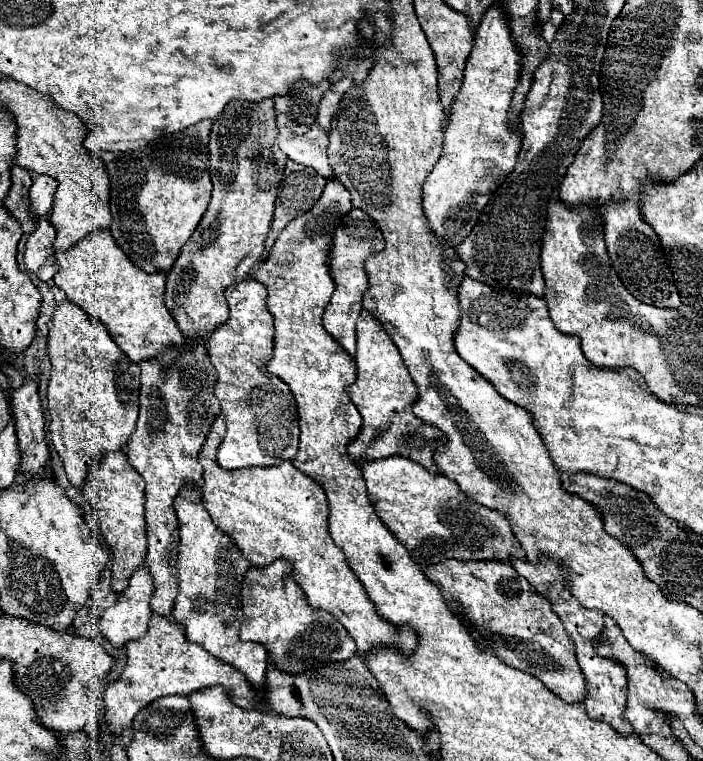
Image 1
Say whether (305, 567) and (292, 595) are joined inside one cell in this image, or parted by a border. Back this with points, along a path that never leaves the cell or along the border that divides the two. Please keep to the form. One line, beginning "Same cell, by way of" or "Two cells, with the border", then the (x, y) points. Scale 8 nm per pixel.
Two cells, with the border (262, 568), (278, 558), (289, 560), (293, 566), (292, 578), (298, 586), (301, 586), (308, 599), (308, 604), (312, 608), (328, 612)

